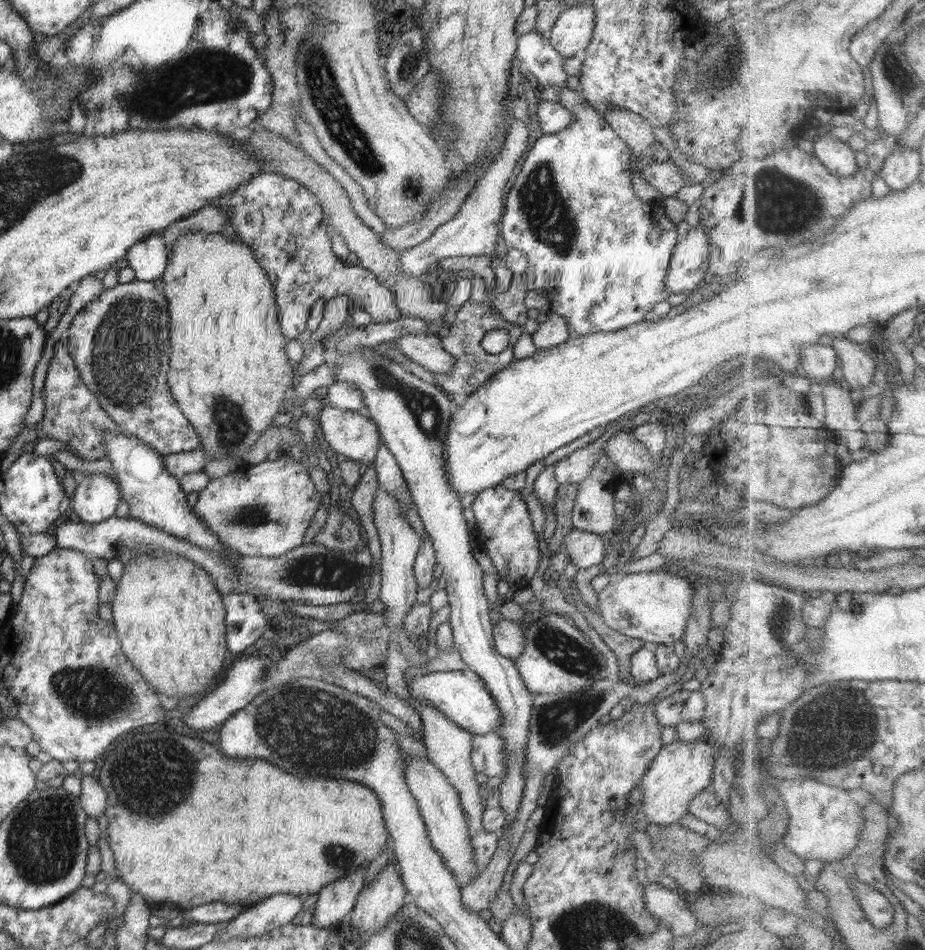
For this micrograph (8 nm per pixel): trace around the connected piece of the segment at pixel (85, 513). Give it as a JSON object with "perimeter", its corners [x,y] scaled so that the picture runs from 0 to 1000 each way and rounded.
{"perimeter":[[[110,498],[85,500],[78,537],[89,551],[104,552],[124,544],[131,522],[125,505]]]}

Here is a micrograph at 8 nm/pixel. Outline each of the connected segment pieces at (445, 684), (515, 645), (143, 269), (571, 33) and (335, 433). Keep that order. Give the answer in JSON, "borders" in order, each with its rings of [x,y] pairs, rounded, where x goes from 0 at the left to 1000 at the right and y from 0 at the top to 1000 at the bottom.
{"borders":[[[[504,703],[486,707],[465,707],[443,716],[442,727],[448,742],[466,741],[491,760],[491,763],[510,774],[521,775],[541,768],[543,751],[535,743],[535,737],[528,728],[524,718],[511,705]]],[[[541,651],[533,659],[533,673],[536,684],[550,693],[558,695],[564,691],[568,681],[568,665],[560,654]]],[[[164,246],[159,252],[145,257],[135,272],[138,274],[138,281],[147,287],[147,294],[165,297],[173,294],[179,285],[183,262],[174,249]]],[[[623,5],[610,9],[595,32],[594,43],[610,61],[631,56],[637,48],[643,26],[640,5]]],[[[354,425],[346,434],[345,448],[359,478],[396,489],[404,488],[412,459],[408,446],[391,434]]]]}

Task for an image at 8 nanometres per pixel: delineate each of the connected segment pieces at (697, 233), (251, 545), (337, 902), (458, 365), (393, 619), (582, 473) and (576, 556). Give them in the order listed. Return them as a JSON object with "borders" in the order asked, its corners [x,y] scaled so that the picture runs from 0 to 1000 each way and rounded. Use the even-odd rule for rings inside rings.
{"borders":[[[[759,235],[748,239],[730,260],[718,292],[723,309],[746,309],[760,299],[768,269],[763,240]]],[[[322,437],[321,449],[328,457],[326,464],[330,467],[326,482],[321,484],[314,479],[304,478],[299,484],[284,484],[264,497],[255,495],[241,502],[227,504],[223,513],[214,519],[214,526],[209,534],[210,540],[223,551],[223,555],[231,558],[231,564],[235,564],[242,575],[263,584],[295,586],[326,574],[331,558],[338,549],[349,522],[342,517],[333,498],[333,494],[338,489],[332,476],[339,473],[338,461],[342,459],[337,443],[335,437]]],[[[398,912],[385,914],[381,920],[349,933],[344,939],[339,954],[337,975],[350,977],[368,972],[383,956],[386,943],[394,935],[394,923]]],[[[512,317],[504,318],[495,329],[491,339],[485,343],[483,352],[477,357],[478,364],[482,371],[490,377],[489,389],[484,394],[470,394],[474,399],[472,406],[483,415],[491,417],[493,415],[510,415],[517,412],[519,407],[528,403],[528,400],[541,389],[550,385],[556,379],[555,366],[560,357],[565,352],[565,344],[554,342],[547,339],[538,329],[532,326],[532,323],[525,320],[516,320]],[[545,346],[550,349],[551,360],[549,366],[541,373],[528,373],[521,366],[520,358],[523,353],[531,347]]],[[[415,516],[405,521],[402,537],[404,537],[404,552],[406,553],[412,573],[412,618],[410,629],[415,637],[413,646],[416,648],[418,658],[423,661],[422,672],[431,680],[445,700],[456,699],[463,696],[459,687],[454,687],[450,674],[443,674],[437,662],[430,662],[439,651],[440,644],[450,634],[450,624],[453,621],[446,601],[446,594],[455,574],[455,565],[443,555],[443,552],[432,541],[431,528]]],[[[662,443],[659,445],[661,448],[656,447],[652,457],[639,468],[617,476],[612,482],[600,488],[600,502],[604,509],[629,507],[641,496],[641,488],[650,480],[654,466],[663,457],[674,453],[669,444]]],[[[622,555],[609,568],[609,576],[617,588],[617,594],[625,598],[638,598],[642,594],[649,594],[653,589],[656,565],[636,561]]]]}

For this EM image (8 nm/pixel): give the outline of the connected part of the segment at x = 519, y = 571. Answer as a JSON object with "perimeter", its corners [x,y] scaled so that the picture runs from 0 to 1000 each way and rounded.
{"perimeter":[[[538,509],[518,518],[510,529],[510,539],[515,545],[515,569],[532,588],[539,611],[547,611],[556,619],[571,616],[582,600],[584,579],[582,564],[577,561],[571,534],[564,526],[563,516],[551,516]]]}

